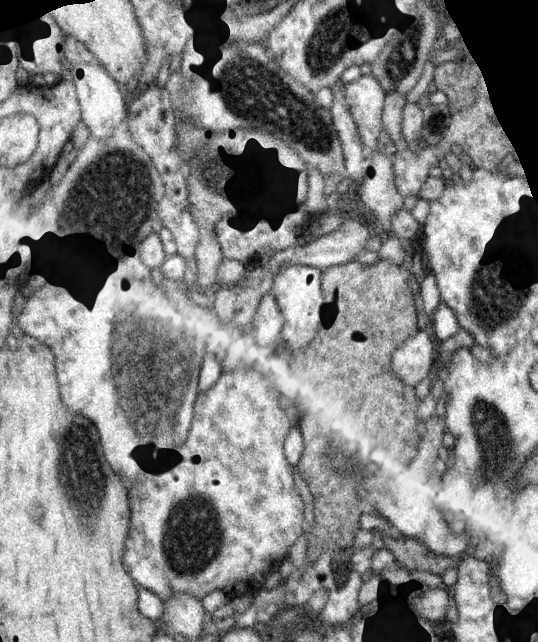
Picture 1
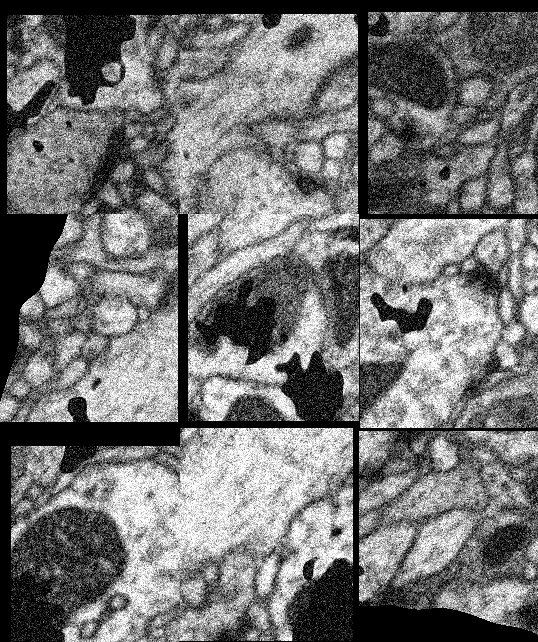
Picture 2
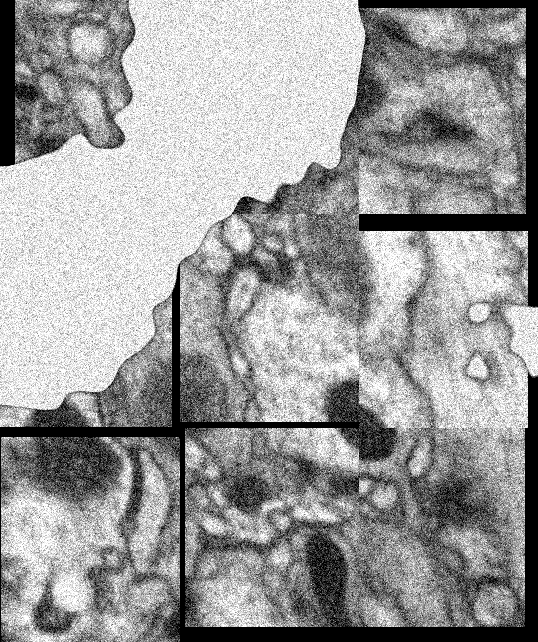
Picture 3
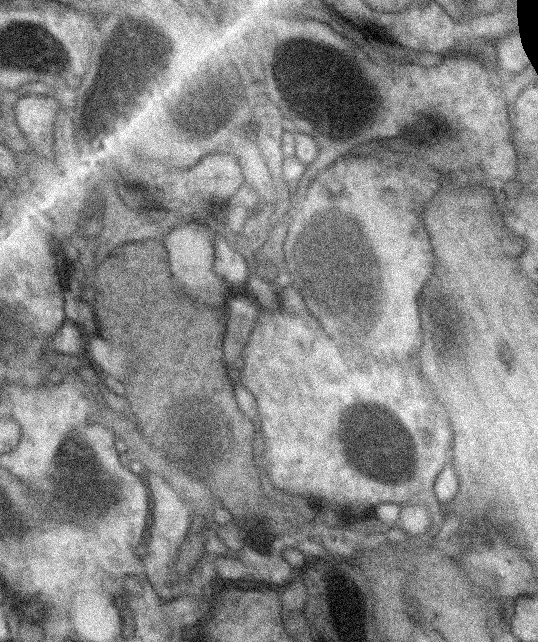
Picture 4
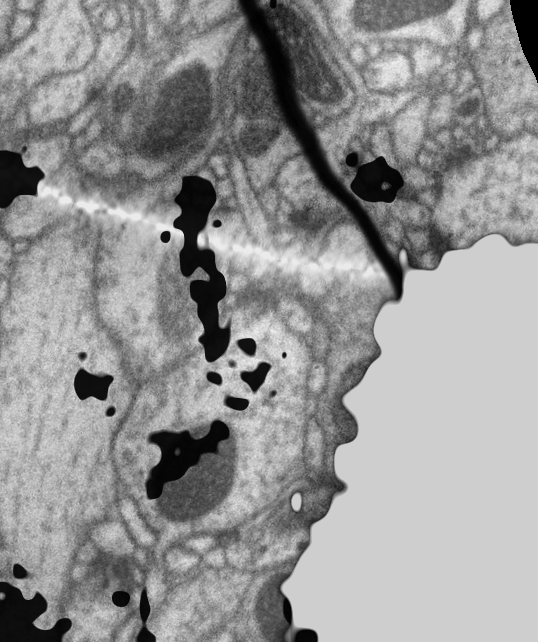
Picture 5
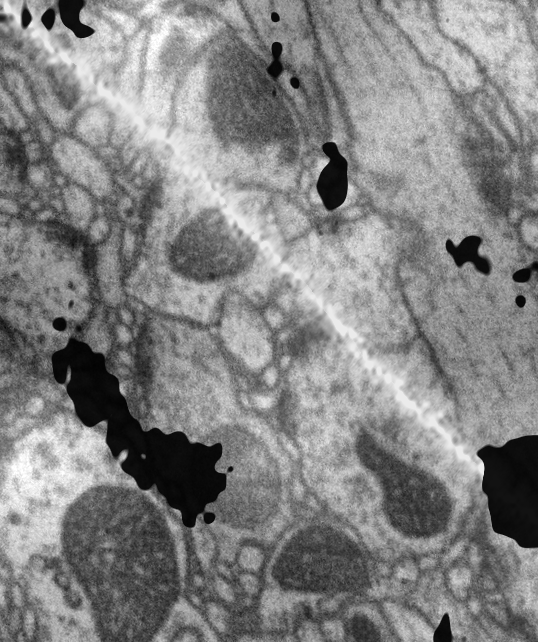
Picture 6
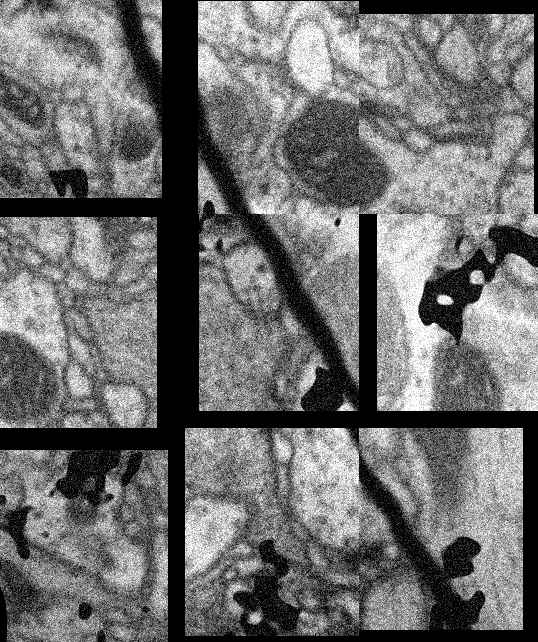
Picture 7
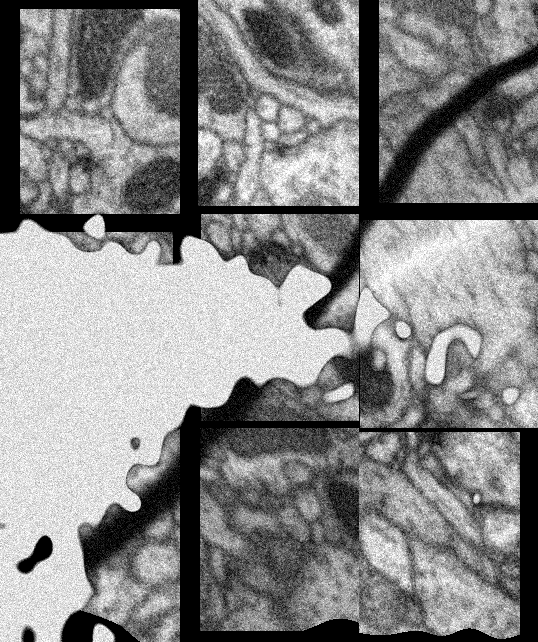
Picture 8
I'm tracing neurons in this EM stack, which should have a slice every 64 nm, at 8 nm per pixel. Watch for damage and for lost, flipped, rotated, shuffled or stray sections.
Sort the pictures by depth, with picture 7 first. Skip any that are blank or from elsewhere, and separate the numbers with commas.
7, 1, 4, 3, 5, 8, 2, 6

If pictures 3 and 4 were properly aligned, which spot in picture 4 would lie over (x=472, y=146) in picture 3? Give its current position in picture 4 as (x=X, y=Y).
(x=467, y=142)

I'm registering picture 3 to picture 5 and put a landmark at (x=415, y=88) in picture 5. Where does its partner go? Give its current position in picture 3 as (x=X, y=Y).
(x=70, y=61)

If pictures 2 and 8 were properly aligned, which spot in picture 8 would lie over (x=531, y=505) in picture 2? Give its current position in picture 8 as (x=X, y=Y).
(x=327, y=459)

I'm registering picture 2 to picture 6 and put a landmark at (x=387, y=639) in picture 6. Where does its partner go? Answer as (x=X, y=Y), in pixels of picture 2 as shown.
(x=487, y=536)

